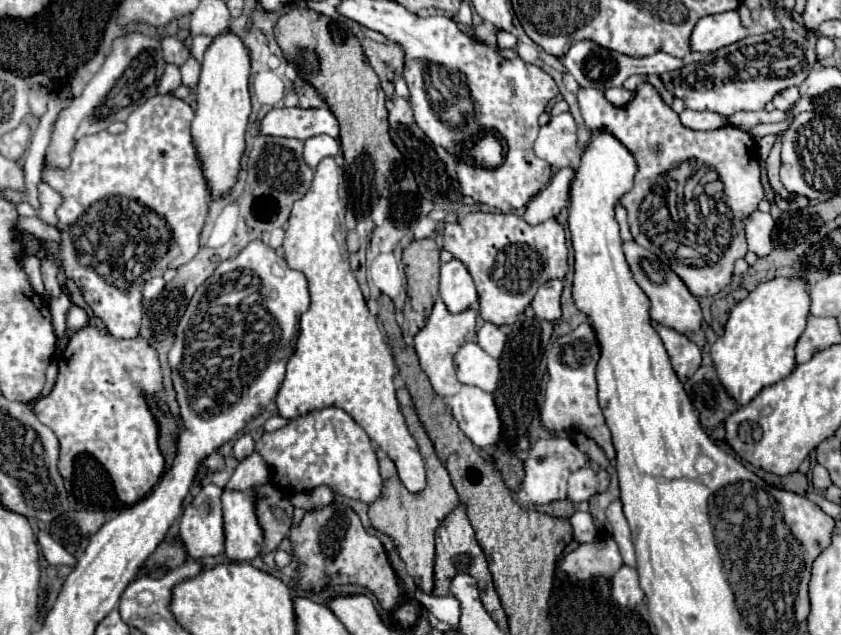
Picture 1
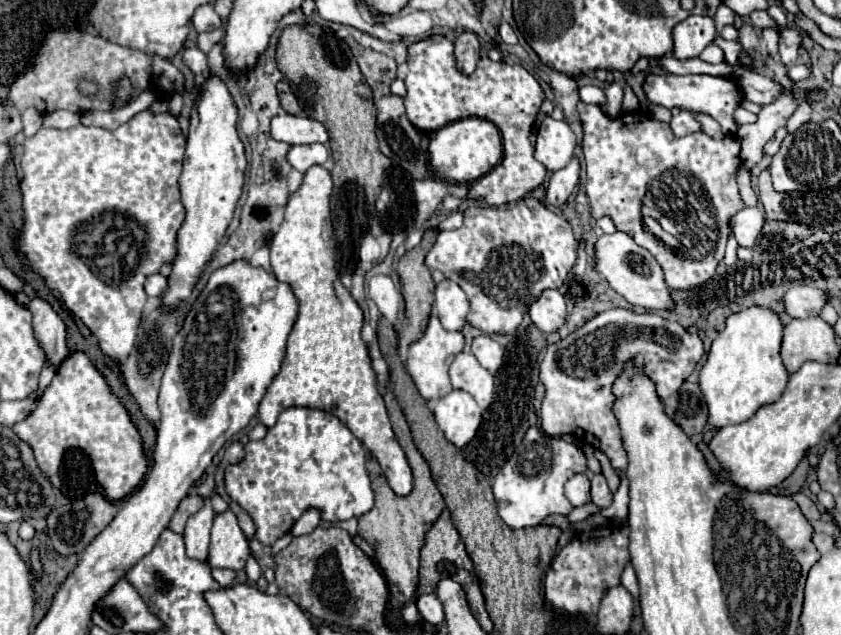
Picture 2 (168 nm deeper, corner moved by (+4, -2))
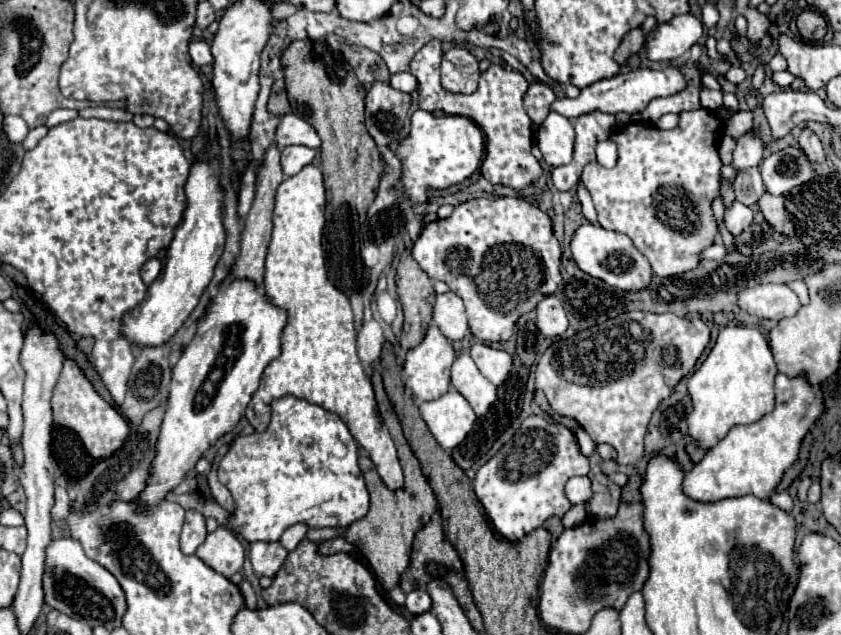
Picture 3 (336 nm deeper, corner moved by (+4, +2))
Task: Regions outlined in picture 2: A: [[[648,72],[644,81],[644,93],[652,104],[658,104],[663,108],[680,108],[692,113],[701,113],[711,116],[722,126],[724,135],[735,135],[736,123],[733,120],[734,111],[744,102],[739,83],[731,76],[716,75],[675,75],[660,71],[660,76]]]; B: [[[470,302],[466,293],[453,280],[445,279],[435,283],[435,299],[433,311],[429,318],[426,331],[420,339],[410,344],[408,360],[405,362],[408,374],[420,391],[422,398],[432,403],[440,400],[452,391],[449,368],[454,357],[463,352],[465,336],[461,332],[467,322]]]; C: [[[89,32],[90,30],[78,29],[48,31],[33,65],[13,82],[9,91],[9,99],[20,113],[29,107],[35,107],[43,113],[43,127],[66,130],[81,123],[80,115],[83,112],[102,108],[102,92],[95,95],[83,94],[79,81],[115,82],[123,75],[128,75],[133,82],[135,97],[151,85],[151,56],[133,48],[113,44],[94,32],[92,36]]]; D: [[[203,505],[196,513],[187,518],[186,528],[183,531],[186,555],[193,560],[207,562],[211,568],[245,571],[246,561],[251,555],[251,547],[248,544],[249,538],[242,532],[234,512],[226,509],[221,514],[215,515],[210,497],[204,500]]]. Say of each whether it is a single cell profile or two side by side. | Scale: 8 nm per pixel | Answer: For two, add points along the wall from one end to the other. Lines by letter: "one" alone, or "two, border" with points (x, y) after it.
A: one
B: two, border (432, 311), (447, 330), (460, 330)
C: two, border (43, 115), (60, 108), (75, 111), (79, 115)
D: two, border (215, 515), (210, 528), (207, 561)

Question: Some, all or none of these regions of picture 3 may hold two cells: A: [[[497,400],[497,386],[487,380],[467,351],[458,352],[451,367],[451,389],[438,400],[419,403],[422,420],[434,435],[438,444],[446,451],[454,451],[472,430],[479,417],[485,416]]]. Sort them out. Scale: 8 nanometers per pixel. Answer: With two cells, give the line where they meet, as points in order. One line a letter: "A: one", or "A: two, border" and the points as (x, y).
A: two, border (451, 387), (465, 399), (478, 417)

